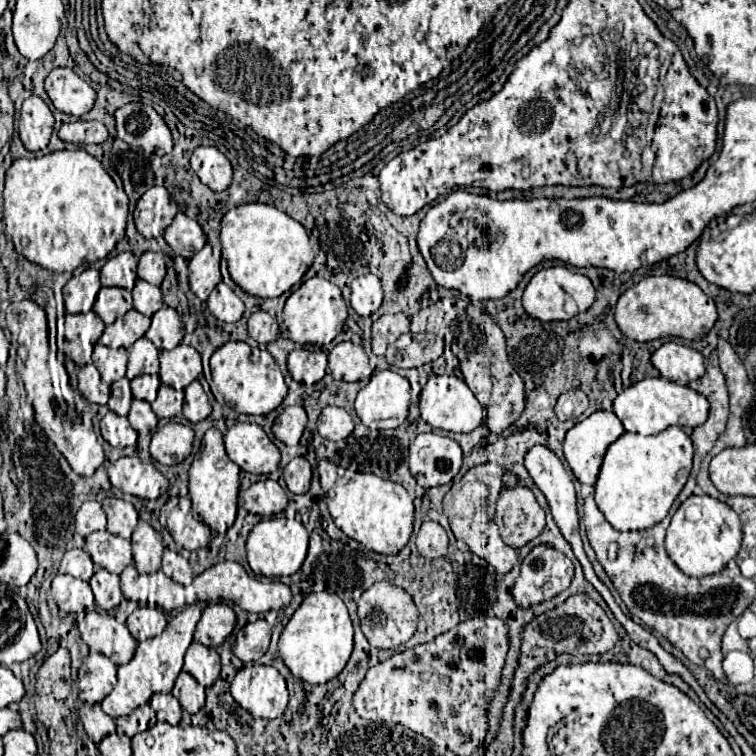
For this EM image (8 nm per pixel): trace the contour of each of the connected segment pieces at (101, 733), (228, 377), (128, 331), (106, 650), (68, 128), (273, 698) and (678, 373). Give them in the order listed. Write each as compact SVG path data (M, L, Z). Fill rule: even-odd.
M82 704L80 706L80 720L84 724L84 730L88 734L88 738L98 744L104 736L116 732L116 724L114 718L110 718L108 714L102 712L100 704Z
M228 342L220 346L210 358L212 380L224 400L236 410L246 415L263 415L276 410L288 394L288 386L274 358L260 350L258 362L252 362L252 348L246 342Z
M130 310L122 318L118 318L114 324L106 326L98 342L108 348L110 344L112 348L130 348L138 338L146 334L148 328L150 328L150 318L142 316L136 310Z
M90 612L80 624L82 640L104 656L108 656L114 664L126 664L132 660L138 642L126 628L126 624L118 622L114 616Z
M76 120L70 124L62 124L58 130L58 138L70 144L102 144L108 140L108 130L102 122Z
M246 664L232 680L230 694L256 718L276 718L288 706L286 680L272 666Z
M666 342L652 354L652 364L660 370L666 380L688 384L698 380L706 372L706 360L694 348Z

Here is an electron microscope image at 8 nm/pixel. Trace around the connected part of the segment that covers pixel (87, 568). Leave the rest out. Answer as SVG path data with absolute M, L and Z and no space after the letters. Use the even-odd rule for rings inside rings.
M72 548L64 554L62 564L60 564L60 572L70 574L80 580L90 580L94 574L94 564L92 564L92 558L84 550Z

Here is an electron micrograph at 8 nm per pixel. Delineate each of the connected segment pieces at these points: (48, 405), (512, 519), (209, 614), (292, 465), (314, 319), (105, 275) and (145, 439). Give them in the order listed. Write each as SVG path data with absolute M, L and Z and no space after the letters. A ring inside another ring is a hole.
M30 300L12 302L6 310L6 322L13 338L10 349L17 350L16 366L24 380L28 400L34 406L36 422L56 444L56 448L62 452L76 474L92 476L96 468L104 462L104 450L92 430L92 406L88 402L80 404L80 396L74 396L65 366L57 359L56 326L50 328L46 312Z
M510 470L504 472L502 486L508 490L500 492L496 524L502 540L518 550L544 530L544 510L536 502L532 490L520 486L518 478Z
M210 604L202 612L194 638L204 646L218 648L232 634L234 626L236 626L236 616L228 604Z
M294 458L288 462L288 466L282 470L286 486L292 494L306 494L312 480L312 468L306 458Z
M310 278L298 290L294 290L284 304L284 324L288 328L288 338L298 344L328 346L342 332L346 310L348 308L338 286L324 278Z
M122 252L108 258L104 268L100 270L102 286L118 286L124 290L132 290L138 280L136 266L138 266L138 260L130 252Z
M134 400L132 408L130 408L130 414L128 414L128 420L130 420L132 428L136 428L136 432L138 432L138 450L140 450L138 456L142 460L150 460L150 456L148 456L148 444L150 444L152 434L156 432L158 416L154 414L154 410L150 408L148 402Z

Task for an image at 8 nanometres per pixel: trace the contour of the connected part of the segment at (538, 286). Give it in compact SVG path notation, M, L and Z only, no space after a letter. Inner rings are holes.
M550 266L550 268L542 268L538 270L532 280L528 282L526 290L524 290L524 296L522 296L522 306L524 310L540 320L540 322L554 322L554 320L570 320L570 314L564 310L564 304L568 302L568 298L574 300L574 304L578 306L578 312L586 312L592 304L594 304L594 286L592 282L582 276L582 274L576 274L572 270L568 270L566 266Z

